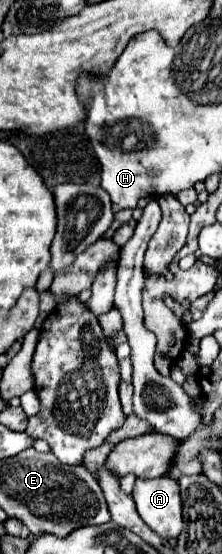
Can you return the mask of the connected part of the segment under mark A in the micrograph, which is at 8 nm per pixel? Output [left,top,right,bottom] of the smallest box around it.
[132,479,182,537]

